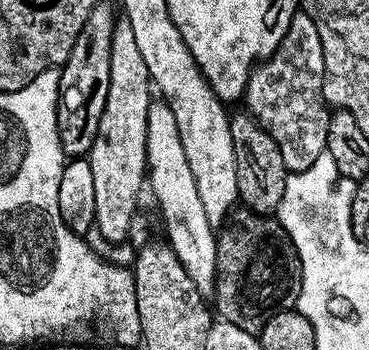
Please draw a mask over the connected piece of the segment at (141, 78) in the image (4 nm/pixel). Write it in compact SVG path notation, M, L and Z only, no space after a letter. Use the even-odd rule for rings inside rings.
M127 19L118 20L117 26L113 28L110 65L107 103L103 103L99 131L87 158L95 181L95 226L102 237L112 243L118 243L129 237L133 212L137 209L137 196L141 193L141 185L143 189L147 181L145 147L151 102L147 63L143 63L143 54L135 44L135 34L131 32L131 23Z

